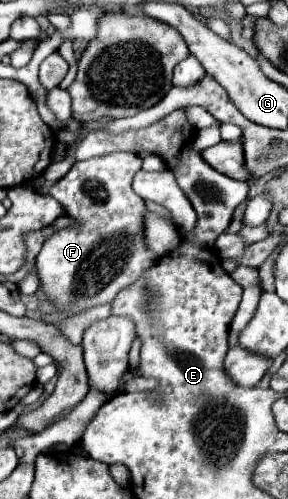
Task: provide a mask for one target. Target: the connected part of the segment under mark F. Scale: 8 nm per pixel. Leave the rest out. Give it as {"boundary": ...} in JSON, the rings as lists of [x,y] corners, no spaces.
{"boundary":[[[117,151],[77,161],[69,173],[51,187],[49,195],[65,207],[69,217],[81,221],[81,229],[65,229],[49,237],[37,255],[39,285],[47,301],[51,301],[59,313],[65,313],[65,317],[111,303],[119,289],[135,281],[157,261],[155,253],[145,253],[141,241],[141,213],[145,213],[145,203],[131,189],[131,181],[139,169],[139,155]]]}

